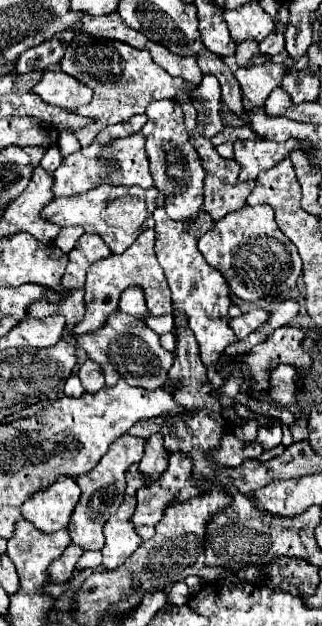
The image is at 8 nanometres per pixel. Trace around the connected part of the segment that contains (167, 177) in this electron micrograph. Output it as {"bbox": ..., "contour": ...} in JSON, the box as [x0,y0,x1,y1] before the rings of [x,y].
{"bbox":[143,100,205,222],"contour":[[[157,100],[157,102],[151,102],[147,106],[147,124],[143,126],[143,136],[147,138],[147,158],[149,158],[149,164],[151,164],[151,176],[155,180],[155,188],[161,190],[167,200],[165,200],[165,210],[169,214],[171,220],[179,220],[179,222],[187,222],[187,220],[195,220],[197,214],[201,212],[201,204],[203,204],[203,178],[205,178],[205,172],[203,172],[203,166],[201,166],[201,160],[197,158],[197,152],[193,150],[193,144],[191,144],[191,138],[185,130],[185,124],[183,124],[183,110],[177,102],[173,100]]]}

